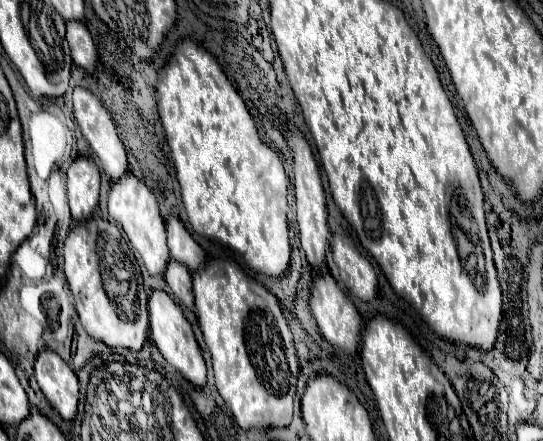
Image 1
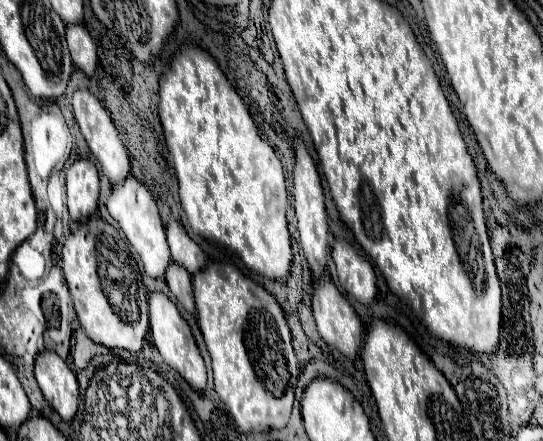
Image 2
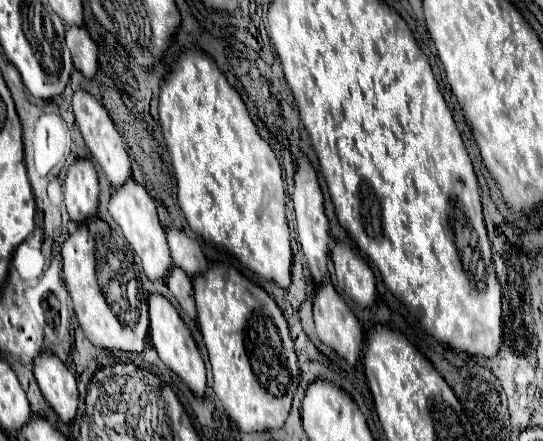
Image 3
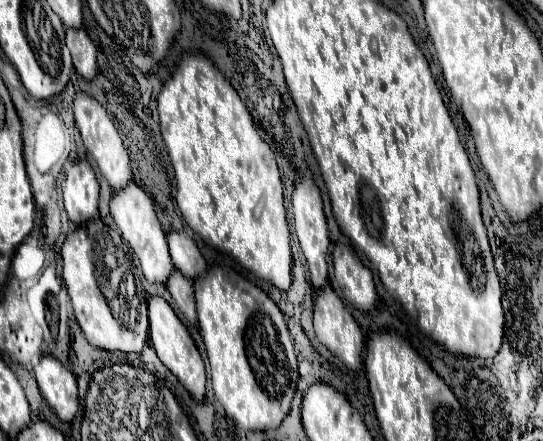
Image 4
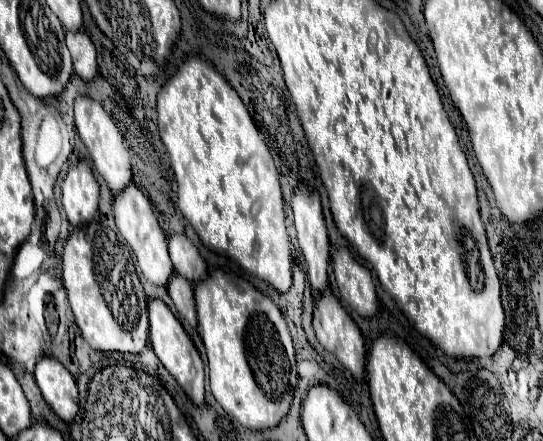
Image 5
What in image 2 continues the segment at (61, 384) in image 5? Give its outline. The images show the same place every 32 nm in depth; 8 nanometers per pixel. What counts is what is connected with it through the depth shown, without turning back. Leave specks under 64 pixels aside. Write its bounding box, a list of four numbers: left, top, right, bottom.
[34,350,78,422]

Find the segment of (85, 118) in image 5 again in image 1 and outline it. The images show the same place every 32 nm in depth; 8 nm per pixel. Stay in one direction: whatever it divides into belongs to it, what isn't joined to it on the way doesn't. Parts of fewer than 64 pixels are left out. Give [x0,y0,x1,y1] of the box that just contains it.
[74,88,128,180]

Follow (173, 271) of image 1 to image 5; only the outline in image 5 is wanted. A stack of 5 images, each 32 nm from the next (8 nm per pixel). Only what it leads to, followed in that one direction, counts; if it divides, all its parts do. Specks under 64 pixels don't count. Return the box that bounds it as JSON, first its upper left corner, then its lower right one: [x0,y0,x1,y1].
[166,274,196,328]

